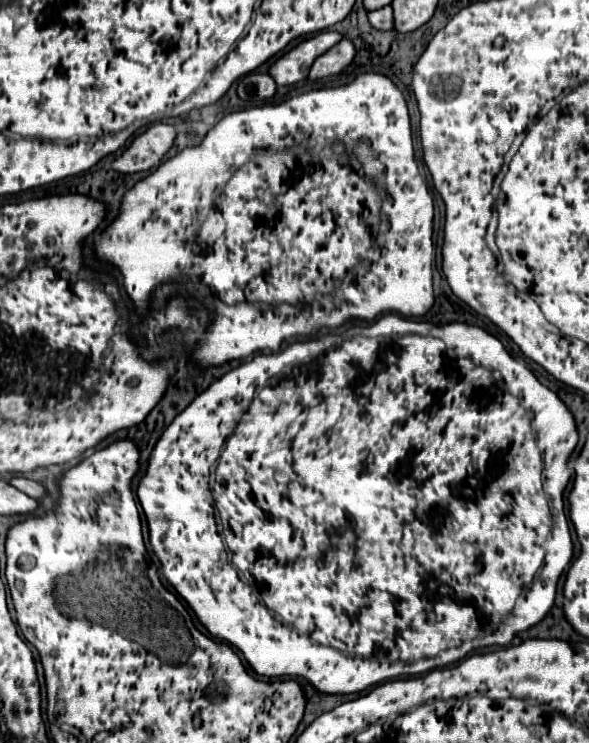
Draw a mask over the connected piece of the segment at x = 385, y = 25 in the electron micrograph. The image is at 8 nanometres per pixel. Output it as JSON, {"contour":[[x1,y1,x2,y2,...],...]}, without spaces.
{"contour":[[390,5,382,7,382,9,376,9,376,11,370,11,368,19,370,19,372,27,376,27,376,29,382,29,382,31,394,29,394,15,392,15,392,7]]}

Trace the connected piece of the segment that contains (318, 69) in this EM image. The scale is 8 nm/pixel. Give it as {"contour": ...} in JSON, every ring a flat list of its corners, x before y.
{"contour":[[350,39,340,41,338,45,334,45,334,49,326,51,324,55,320,55,314,61,314,65,310,69,310,79,316,81,316,79,322,79,322,77,342,73,354,61,354,55,356,55,354,43]]}

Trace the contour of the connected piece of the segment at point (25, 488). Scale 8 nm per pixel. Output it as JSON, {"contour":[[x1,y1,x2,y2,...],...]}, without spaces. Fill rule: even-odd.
{"contour":[[14,477,14,479,10,479,10,485,14,485,16,489,20,489,22,493,26,493,26,495,30,495,30,497,34,497,34,499,42,499,42,497,46,495,46,489,44,489,40,483,30,481,30,479,24,479,24,477]]}

